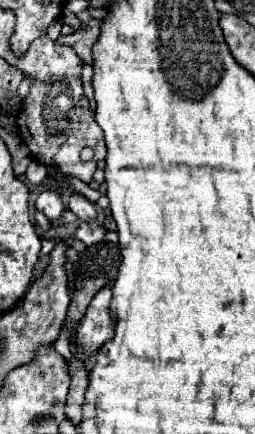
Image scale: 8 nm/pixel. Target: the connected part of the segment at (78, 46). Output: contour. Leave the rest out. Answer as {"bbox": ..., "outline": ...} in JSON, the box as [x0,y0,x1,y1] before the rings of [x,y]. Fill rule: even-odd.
{"bbox":[56,26,98,64],"outline":[[[92,26],[92,28],[84,28],[84,30],[78,30],[70,36],[60,36],[56,42],[62,44],[62,46],[72,46],[74,52],[86,62],[86,64],[92,64],[92,46],[94,42],[98,40],[98,26]]]}

